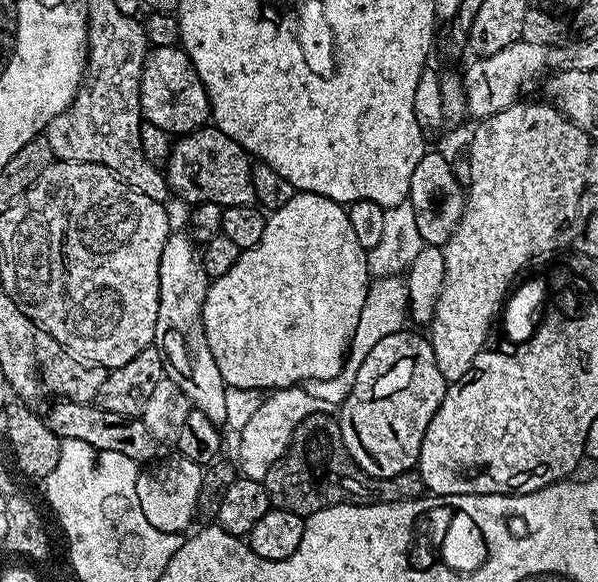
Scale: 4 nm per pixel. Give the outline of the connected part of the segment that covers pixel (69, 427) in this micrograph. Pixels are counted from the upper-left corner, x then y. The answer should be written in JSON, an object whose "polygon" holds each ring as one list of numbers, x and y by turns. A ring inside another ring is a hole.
{"polygon":[[68,402,53,403,46,419,52,432,60,440,76,439,90,444,101,451,117,452,139,464,148,464,157,457,160,444,155,440,140,418,127,418,120,413,100,409,95,403]]}

